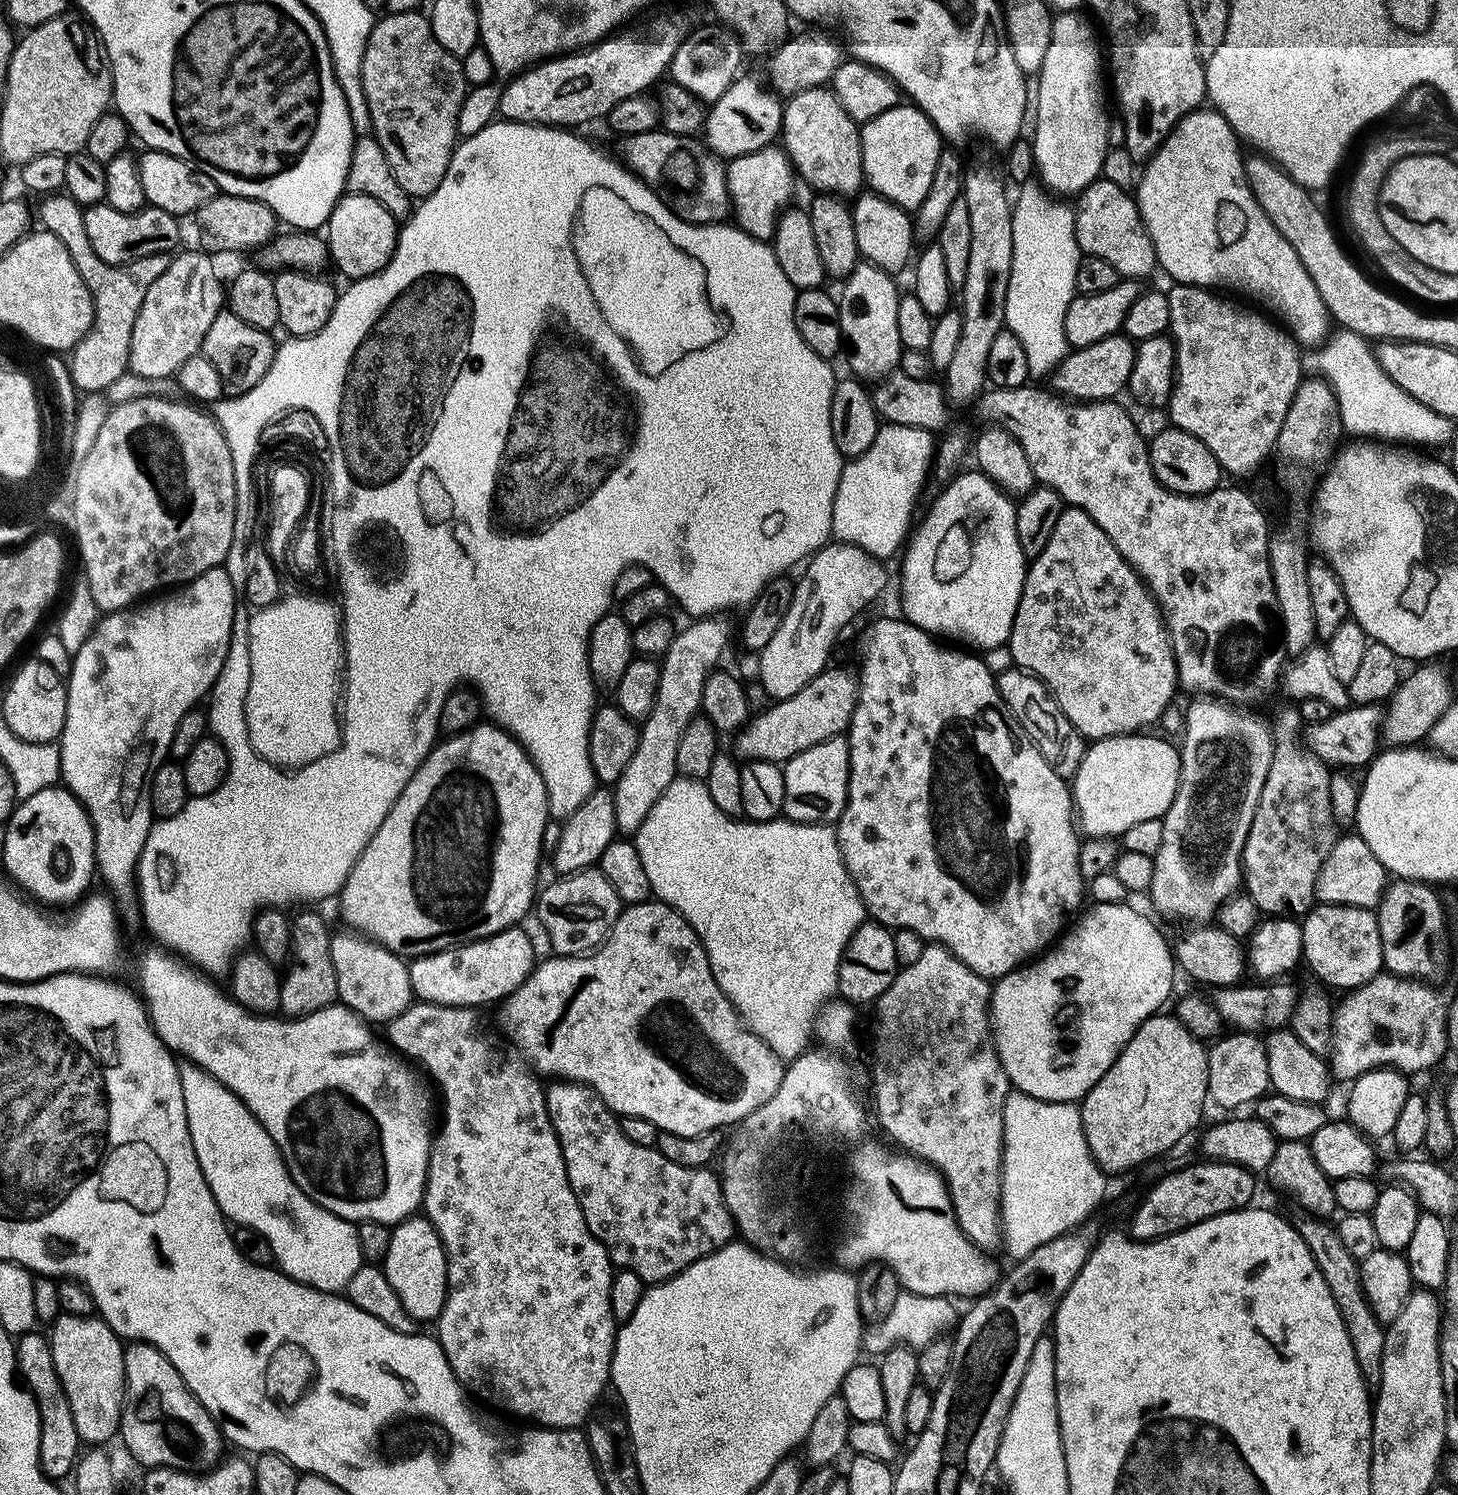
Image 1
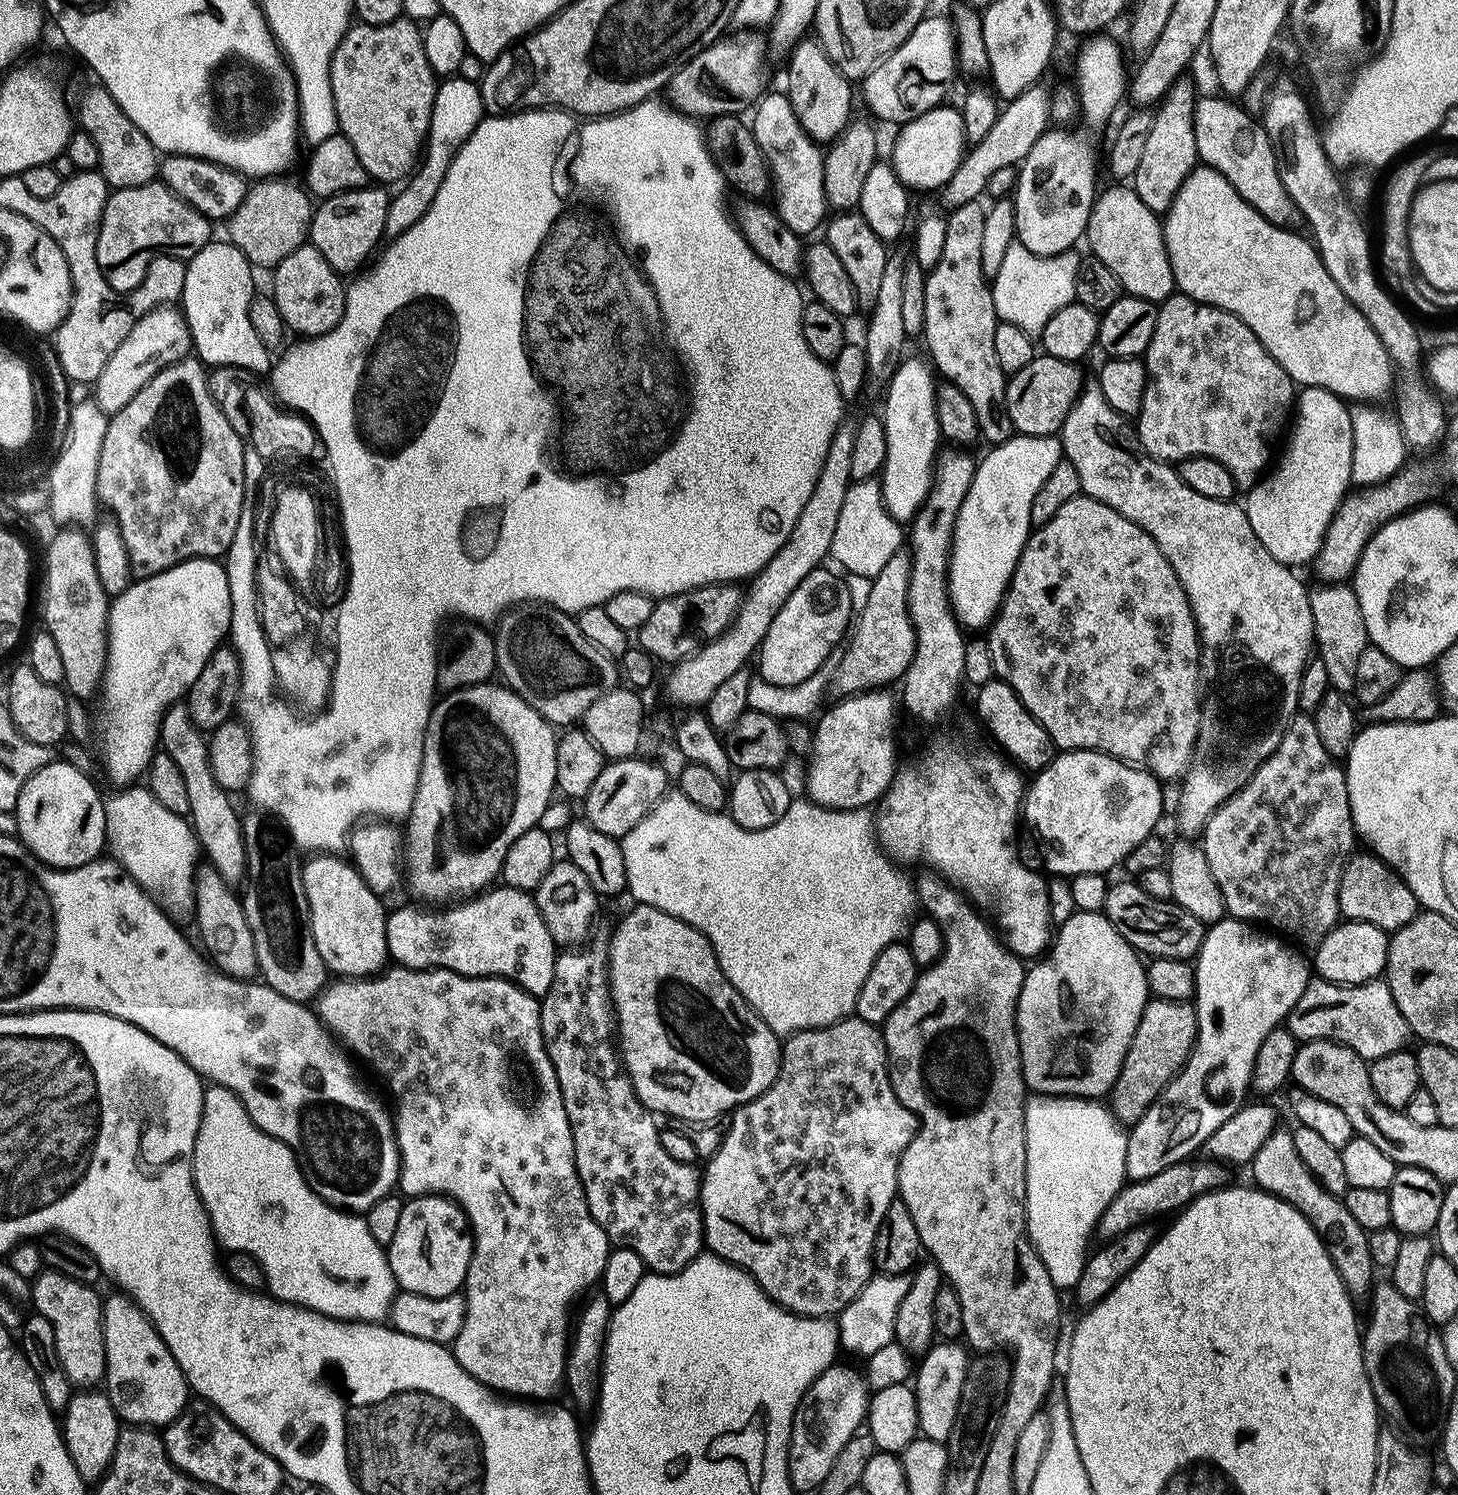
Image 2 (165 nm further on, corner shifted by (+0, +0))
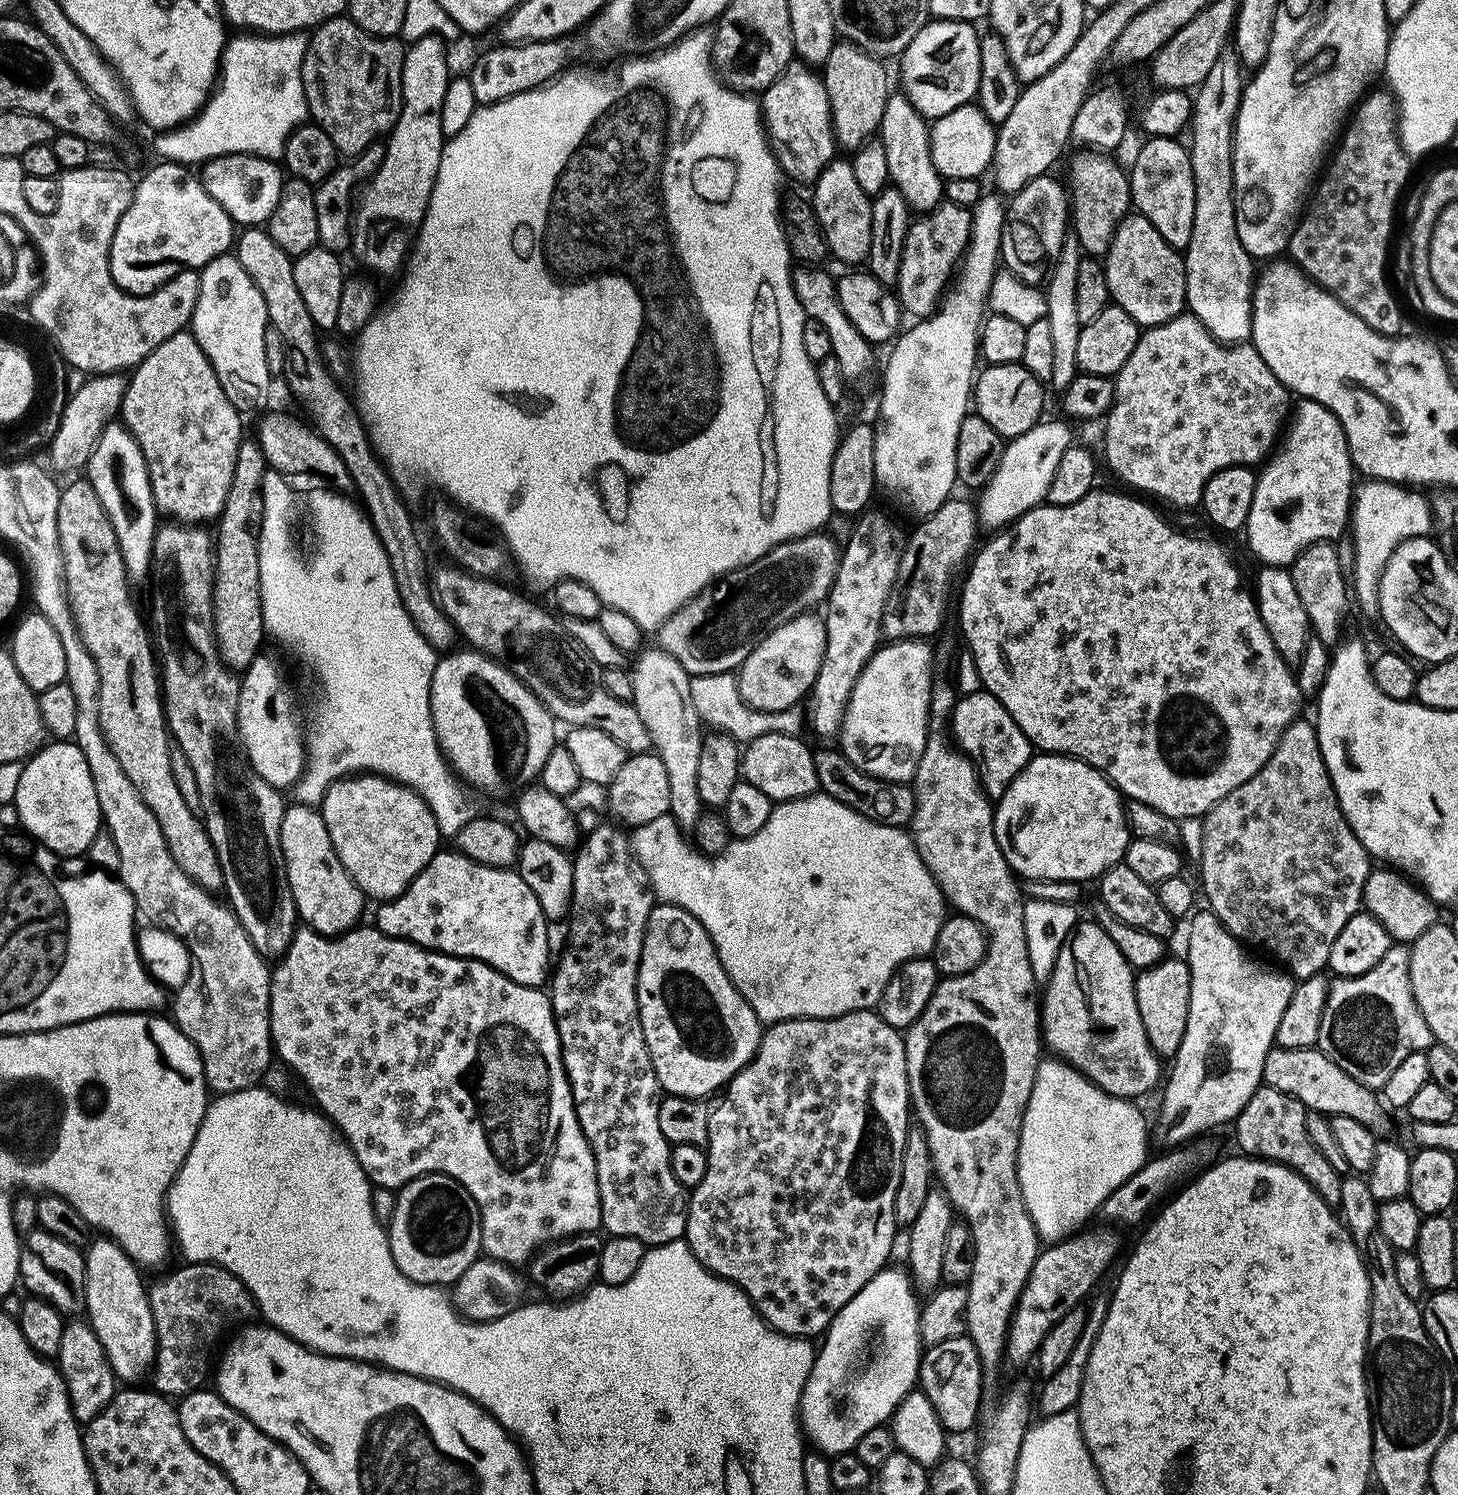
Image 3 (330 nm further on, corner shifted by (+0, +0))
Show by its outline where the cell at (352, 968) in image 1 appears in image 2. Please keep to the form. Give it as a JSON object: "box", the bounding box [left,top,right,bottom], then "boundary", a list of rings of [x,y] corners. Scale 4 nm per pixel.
{"box":[300,854,390,978],"boundary":[[[312,854],[303,861],[300,877],[306,890],[314,946],[336,978],[367,978],[383,973],[390,957],[386,946],[388,912],[382,896],[363,880],[362,874],[340,854]]]}

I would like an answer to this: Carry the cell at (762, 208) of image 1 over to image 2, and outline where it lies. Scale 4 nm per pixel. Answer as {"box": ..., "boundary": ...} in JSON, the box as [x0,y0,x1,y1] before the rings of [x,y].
{"box":[750,91,830,238],"boundary":[[[783,91],[771,92],[761,96],[755,105],[750,127],[771,173],[771,191],[776,196],[774,210],[794,234],[808,238],[820,223],[820,227],[825,223],[830,212],[826,190],[822,190],[824,152],[821,145],[802,130],[787,95]]]}

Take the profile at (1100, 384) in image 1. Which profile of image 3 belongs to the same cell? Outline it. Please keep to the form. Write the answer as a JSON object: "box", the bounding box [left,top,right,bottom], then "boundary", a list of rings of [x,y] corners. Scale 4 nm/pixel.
{"box":[974,364,1045,438],"boundary":[[[989,364],[974,380],[974,412],[986,418],[994,430],[1005,438],[1026,434],[1035,424],[1040,423],[1044,412],[1045,385],[1026,366],[1019,364]]]}

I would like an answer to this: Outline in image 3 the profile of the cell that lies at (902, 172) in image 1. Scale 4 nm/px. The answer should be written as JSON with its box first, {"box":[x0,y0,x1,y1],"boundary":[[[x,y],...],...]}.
{"box":[930,102,997,180],"boundary":[[[969,102],[942,114],[930,124],[930,154],[940,175],[948,180],[980,178],[992,168],[997,129],[982,114],[980,105]]]}

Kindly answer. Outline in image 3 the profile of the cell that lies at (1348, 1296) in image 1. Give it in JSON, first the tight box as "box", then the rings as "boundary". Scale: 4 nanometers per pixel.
{"box":[1236,1086,1344,1206],"boundary":[[[1267,1086],[1259,1087],[1246,1106],[1236,1116],[1236,1144],[1245,1156],[1271,1160],[1294,1170],[1322,1199],[1333,1206],[1339,1205],[1342,1198],[1342,1182],[1344,1176],[1321,1154],[1314,1142],[1310,1142],[1310,1133],[1306,1131],[1306,1114],[1308,1109],[1298,1098],[1290,1098],[1290,1094],[1282,1094],[1282,1090],[1274,1090]]]}

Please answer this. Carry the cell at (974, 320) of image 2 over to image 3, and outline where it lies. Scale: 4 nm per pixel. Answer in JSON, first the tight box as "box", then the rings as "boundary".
{"box":[894,203,972,318],"boundary":[[[945,203],[944,224],[935,224],[932,218],[916,218],[909,223],[906,244],[902,250],[902,266],[894,285],[900,307],[912,318],[931,316],[936,311],[963,255],[968,249],[972,213],[962,205]]]}

